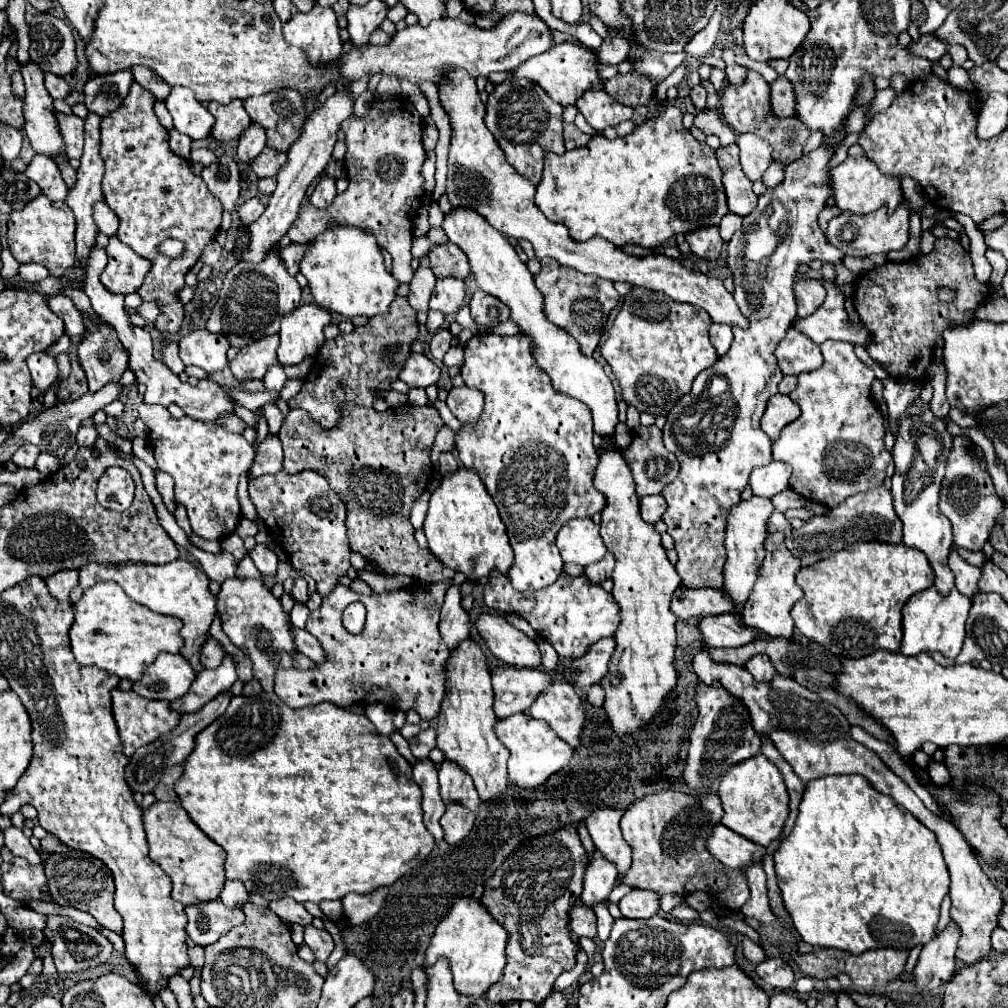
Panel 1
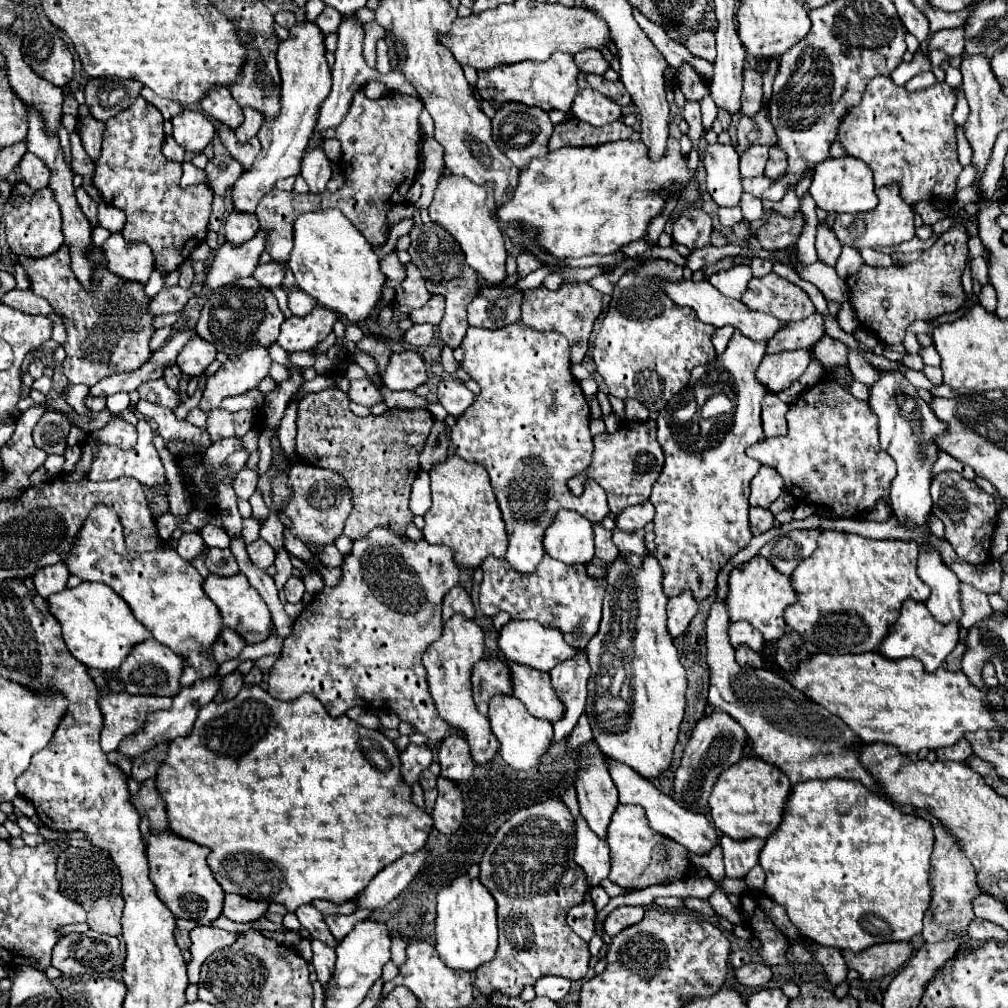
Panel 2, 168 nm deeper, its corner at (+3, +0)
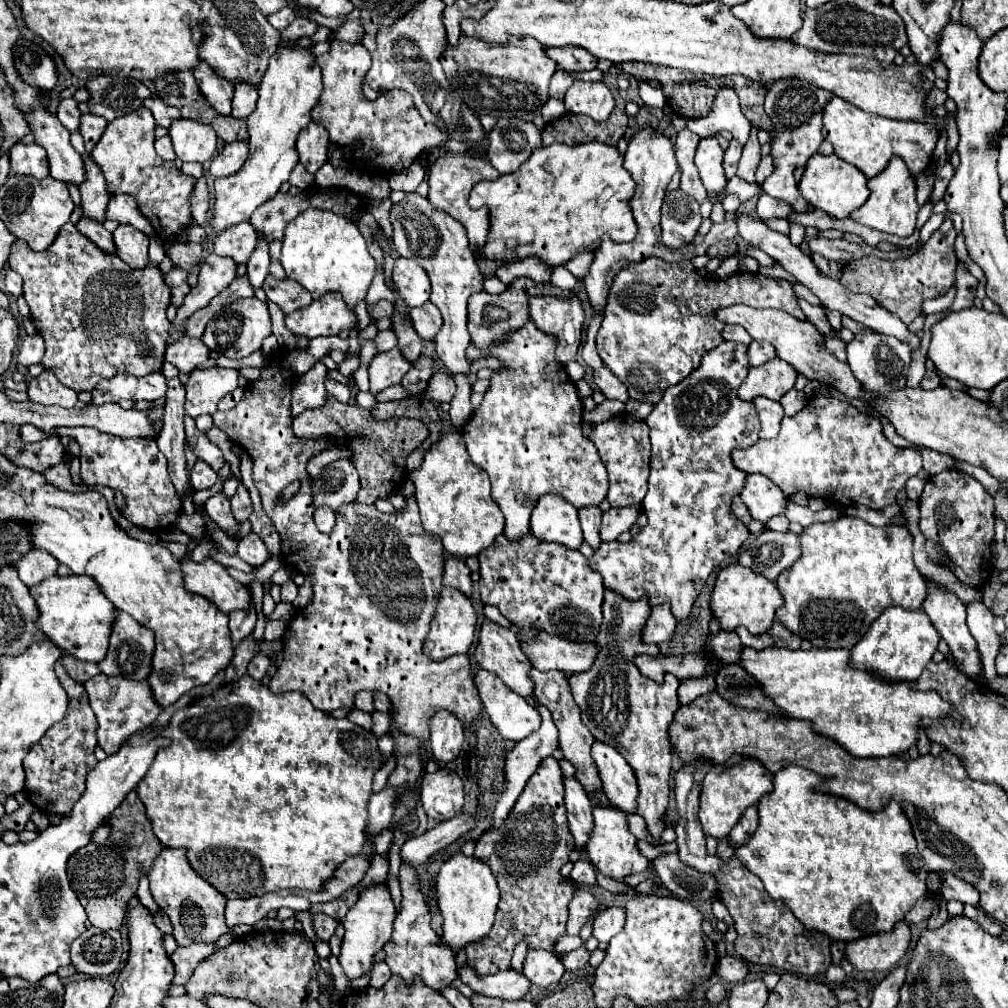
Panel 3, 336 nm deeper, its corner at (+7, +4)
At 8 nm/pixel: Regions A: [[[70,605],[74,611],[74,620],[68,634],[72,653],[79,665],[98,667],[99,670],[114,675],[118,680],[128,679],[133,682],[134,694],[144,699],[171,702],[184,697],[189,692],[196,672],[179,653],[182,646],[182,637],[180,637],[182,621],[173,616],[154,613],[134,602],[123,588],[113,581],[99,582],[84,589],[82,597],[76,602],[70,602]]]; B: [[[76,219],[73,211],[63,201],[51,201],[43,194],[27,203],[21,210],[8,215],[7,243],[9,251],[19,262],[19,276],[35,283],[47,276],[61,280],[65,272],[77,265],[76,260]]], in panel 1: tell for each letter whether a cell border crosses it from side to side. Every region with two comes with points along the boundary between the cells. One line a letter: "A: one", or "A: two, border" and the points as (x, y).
A: two, border (178, 653), (162, 651), (133, 682)
B: two, border (20, 264), (23, 262), (40, 264), (48, 270), (49, 275)

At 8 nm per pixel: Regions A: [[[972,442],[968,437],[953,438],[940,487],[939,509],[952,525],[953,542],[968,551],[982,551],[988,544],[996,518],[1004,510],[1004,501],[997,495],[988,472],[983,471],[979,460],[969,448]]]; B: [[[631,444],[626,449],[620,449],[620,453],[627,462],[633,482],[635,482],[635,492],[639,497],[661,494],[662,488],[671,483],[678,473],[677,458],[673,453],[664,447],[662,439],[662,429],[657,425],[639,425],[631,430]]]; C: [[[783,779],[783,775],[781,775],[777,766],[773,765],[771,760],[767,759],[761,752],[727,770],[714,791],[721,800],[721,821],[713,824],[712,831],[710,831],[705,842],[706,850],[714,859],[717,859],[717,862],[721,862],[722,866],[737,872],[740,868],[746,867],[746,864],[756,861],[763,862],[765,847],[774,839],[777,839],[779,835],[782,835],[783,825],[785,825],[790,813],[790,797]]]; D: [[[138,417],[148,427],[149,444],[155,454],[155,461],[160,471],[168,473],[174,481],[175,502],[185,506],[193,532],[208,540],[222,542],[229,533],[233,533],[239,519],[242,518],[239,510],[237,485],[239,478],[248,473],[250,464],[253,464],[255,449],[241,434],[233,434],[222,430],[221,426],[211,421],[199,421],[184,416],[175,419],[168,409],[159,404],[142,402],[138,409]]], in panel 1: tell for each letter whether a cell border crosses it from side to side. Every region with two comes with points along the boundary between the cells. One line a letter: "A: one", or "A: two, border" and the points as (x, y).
A: one
B: one
C: two, border (719, 822), (742, 837), (764, 848)
D: one

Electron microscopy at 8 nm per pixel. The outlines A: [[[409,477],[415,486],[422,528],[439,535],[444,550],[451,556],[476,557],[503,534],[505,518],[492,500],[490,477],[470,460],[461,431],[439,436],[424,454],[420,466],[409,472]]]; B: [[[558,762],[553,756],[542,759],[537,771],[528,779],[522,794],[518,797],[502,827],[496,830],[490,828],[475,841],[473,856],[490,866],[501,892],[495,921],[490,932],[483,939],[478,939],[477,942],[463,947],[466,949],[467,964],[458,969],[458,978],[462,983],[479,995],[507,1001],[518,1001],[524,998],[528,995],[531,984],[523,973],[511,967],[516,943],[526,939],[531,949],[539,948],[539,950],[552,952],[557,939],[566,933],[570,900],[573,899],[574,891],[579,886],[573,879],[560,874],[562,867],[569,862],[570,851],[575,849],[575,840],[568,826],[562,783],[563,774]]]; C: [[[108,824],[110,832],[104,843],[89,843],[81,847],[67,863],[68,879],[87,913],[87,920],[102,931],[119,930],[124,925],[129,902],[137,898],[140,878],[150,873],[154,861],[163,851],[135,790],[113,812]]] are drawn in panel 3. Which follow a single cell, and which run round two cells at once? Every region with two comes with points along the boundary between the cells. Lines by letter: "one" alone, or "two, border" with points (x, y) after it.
A: one
B: two, border (467, 964), (479, 974), (484, 975), (506, 970), (510, 965)
C: one

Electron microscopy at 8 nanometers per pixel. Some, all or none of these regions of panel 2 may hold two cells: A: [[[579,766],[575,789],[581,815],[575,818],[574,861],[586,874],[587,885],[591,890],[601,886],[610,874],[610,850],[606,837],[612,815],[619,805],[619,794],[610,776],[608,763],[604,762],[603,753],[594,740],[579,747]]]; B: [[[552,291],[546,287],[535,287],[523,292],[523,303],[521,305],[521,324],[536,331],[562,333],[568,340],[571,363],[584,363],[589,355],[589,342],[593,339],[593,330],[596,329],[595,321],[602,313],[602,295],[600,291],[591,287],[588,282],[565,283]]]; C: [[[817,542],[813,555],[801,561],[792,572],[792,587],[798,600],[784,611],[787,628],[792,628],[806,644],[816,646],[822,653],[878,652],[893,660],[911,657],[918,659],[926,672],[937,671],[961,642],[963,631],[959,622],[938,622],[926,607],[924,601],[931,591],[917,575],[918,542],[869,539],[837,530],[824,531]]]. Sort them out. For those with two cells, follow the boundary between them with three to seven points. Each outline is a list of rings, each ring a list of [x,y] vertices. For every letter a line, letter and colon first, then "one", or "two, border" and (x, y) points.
A: two, border (581, 815), (587, 826), (605, 840)
B: one
C: two, border (923, 601), (909, 598), (901, 605), (897, 618), (877, 651)

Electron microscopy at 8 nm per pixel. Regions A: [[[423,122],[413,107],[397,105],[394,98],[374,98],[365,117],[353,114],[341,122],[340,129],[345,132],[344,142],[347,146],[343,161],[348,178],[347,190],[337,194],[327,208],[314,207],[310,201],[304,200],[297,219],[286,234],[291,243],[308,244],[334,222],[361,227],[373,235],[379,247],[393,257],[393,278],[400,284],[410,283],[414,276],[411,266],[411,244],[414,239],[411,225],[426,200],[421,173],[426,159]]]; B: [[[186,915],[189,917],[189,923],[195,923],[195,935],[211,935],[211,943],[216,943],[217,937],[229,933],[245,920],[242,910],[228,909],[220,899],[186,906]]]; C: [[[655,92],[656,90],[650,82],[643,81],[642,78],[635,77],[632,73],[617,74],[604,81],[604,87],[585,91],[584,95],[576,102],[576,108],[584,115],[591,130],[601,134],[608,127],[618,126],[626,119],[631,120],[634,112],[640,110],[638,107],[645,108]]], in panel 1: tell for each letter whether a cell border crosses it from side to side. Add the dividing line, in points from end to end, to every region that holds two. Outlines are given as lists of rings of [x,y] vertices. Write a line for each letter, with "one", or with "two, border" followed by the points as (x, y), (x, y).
A: one
B: one
C: two, border (601, 88), (610, 96), (622, 104), (627, 104), (635, 111)

